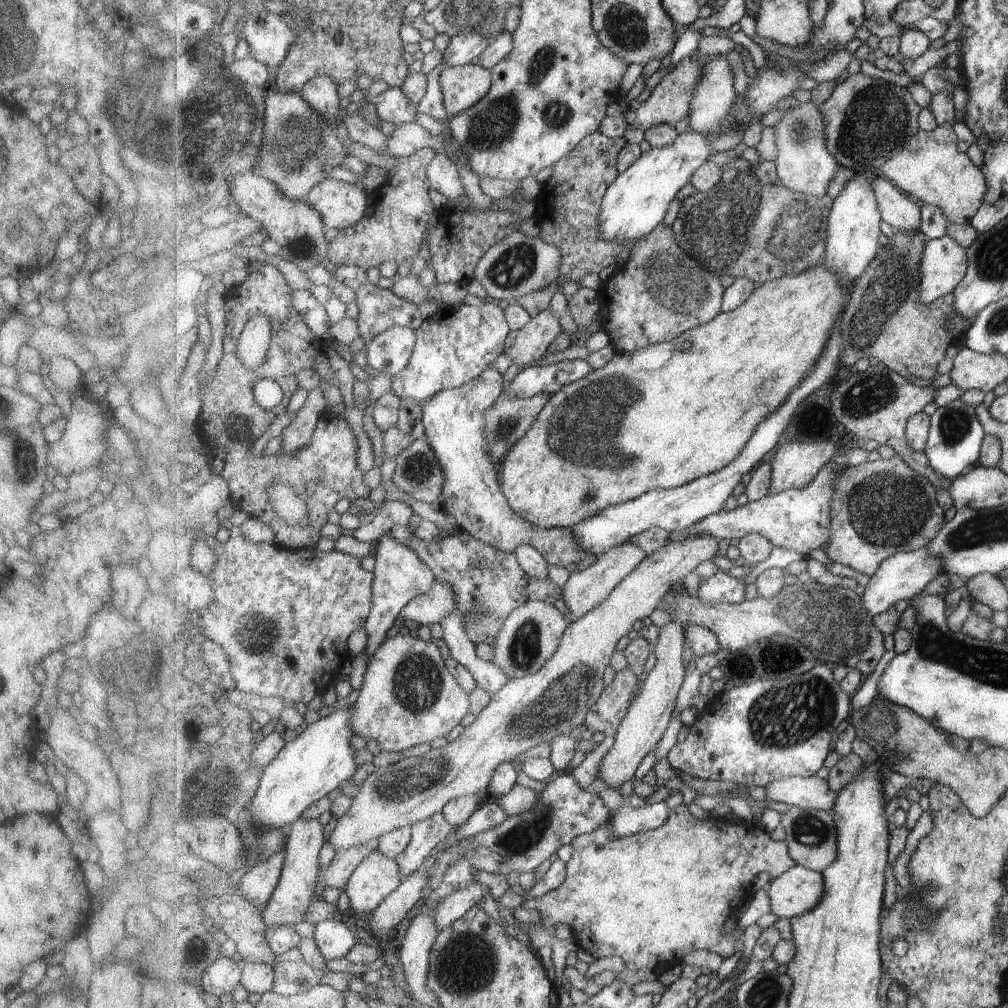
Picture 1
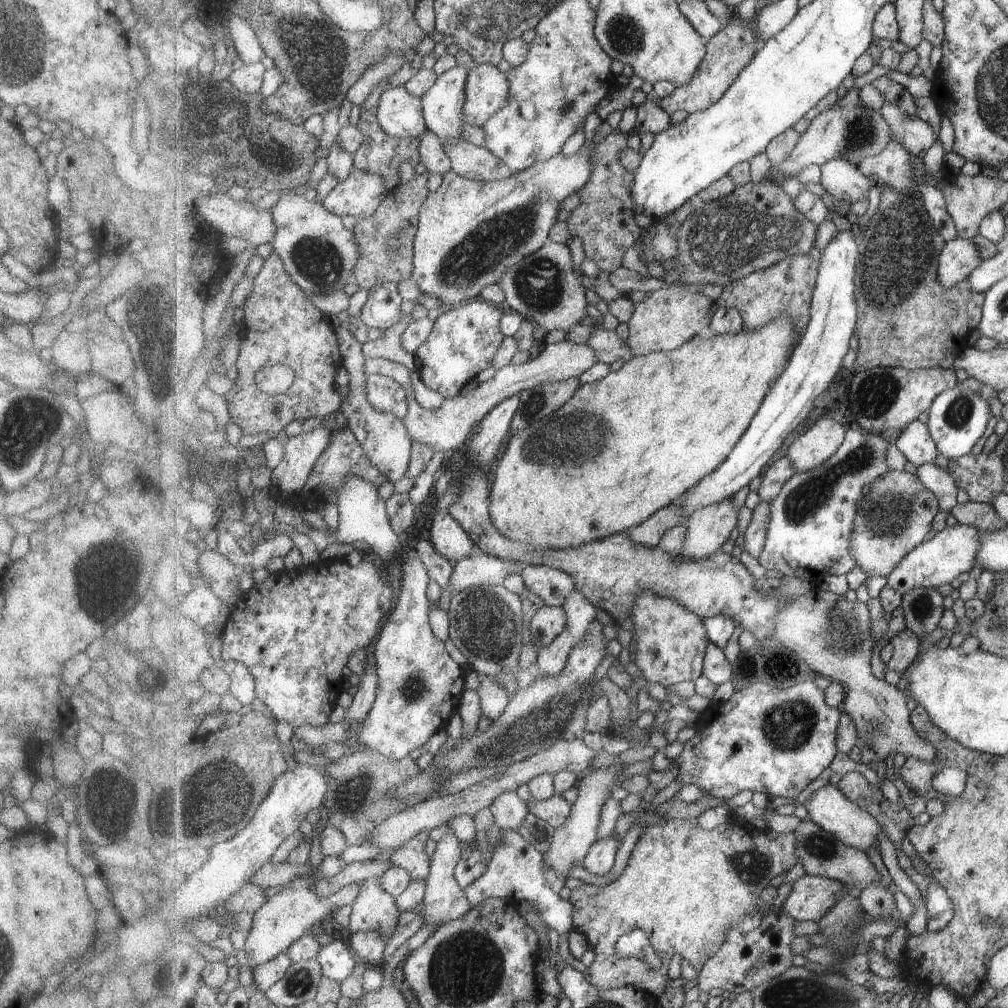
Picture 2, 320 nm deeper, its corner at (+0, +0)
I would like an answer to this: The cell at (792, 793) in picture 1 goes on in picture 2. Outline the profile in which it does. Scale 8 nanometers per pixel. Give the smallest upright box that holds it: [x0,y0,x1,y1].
[805,784,882,852]

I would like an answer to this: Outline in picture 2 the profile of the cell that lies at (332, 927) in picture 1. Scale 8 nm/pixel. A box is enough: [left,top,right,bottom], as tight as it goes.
[317,936,360,983]

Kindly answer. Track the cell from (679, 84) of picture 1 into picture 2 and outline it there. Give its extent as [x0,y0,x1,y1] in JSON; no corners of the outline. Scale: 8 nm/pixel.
[657,19,764,115]

